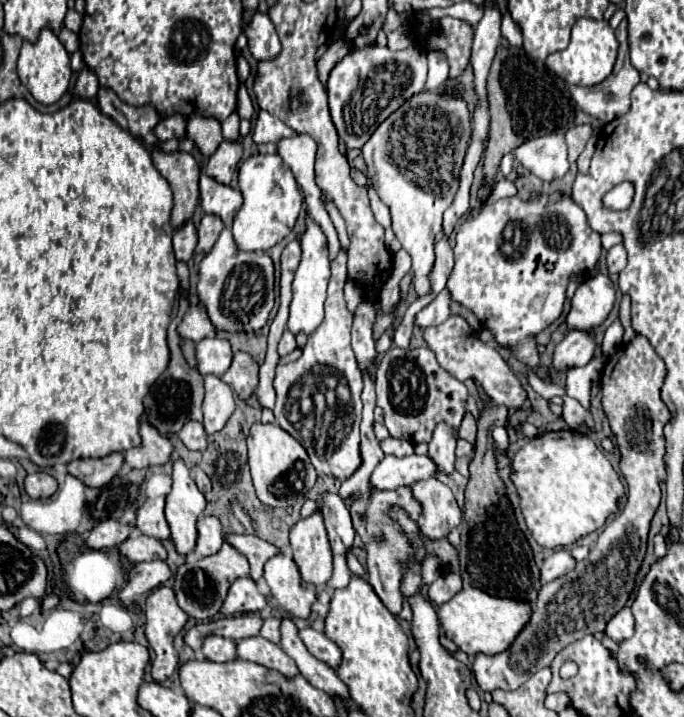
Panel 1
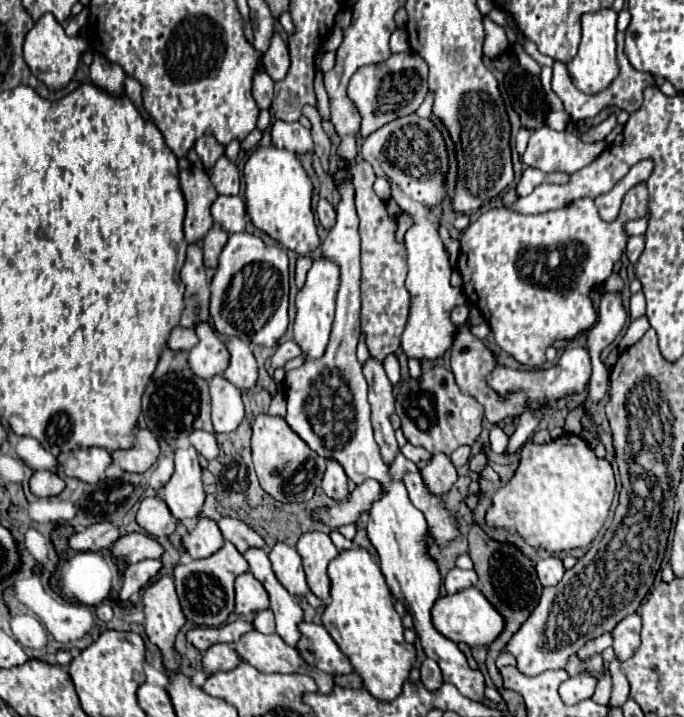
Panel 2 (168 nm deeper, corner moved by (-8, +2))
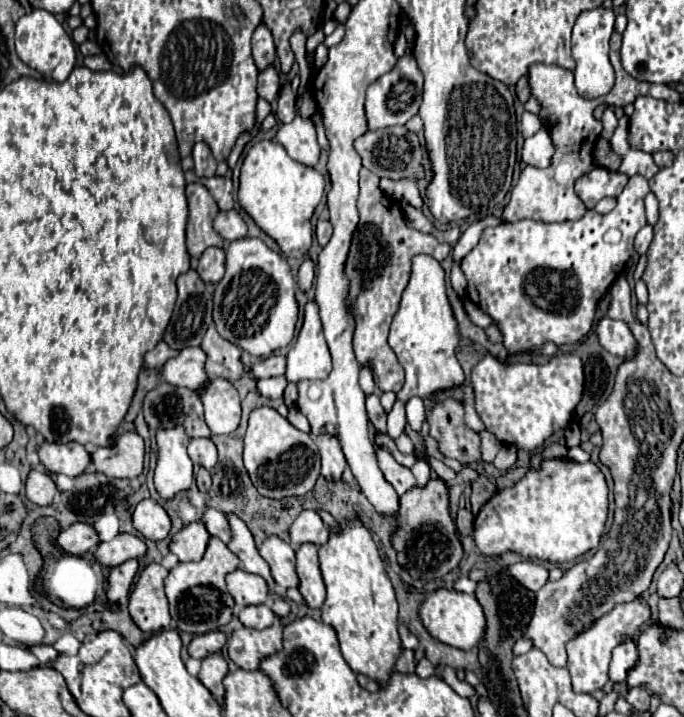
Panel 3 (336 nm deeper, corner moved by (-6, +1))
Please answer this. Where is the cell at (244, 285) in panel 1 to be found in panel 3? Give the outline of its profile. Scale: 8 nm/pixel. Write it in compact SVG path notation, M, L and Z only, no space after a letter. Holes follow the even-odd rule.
M260 238L230 242L226 248L226 274L214 292L214 324L218 334L252 356L266 358L292 342L296 322L296 282L286 258L270 250Z

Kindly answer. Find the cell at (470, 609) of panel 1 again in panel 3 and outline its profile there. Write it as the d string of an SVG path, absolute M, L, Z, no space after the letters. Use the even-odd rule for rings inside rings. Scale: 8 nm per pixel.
M436 590L432 596L428 596L420 608L418 608L418 618L422 622L422 626L426 628L426 632L442 642L442 644L448 644L448 646L454 646L454 648L460 648L460 650L470 650L474 648L482 636L484 636L484 630L486 630L486 618L484 618L484 612L478 604L478 600L470 594L464 594L464 592L456 592L456 590Z

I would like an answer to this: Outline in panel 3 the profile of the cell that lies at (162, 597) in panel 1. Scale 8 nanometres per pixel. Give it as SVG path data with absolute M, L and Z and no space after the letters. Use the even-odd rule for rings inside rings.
M148 564L130 594L130 616L144 632L158 632L170 626L168 600L164 594L164 578L168 570L162 564Z

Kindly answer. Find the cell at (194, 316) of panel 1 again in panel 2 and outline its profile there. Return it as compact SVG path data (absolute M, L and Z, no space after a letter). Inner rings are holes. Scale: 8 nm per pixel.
M176 327L168 339L168 347L172 349L192 349L198 343L196 331L190 327Z

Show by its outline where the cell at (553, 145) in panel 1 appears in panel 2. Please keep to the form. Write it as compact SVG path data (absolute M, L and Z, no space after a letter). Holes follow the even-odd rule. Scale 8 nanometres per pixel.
M542 127L540 131L534 131L530 135L528 149L522 155L522 161L528 167L536 167L544 173L560 171L572 175L578 169L590 165L606 147L606 141L584 143L574 133Z

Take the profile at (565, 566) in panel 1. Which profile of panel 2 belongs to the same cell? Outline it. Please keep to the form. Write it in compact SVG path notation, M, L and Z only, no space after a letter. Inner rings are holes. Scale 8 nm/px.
M550 555L550 557L546 557L546 559L542 559L542 561L536 563L536 573L538 573L540 583L544 587L548 587L548 585L560 583L560 579L566 573L566 567L564 567L564 563L562 563L560 557Z

